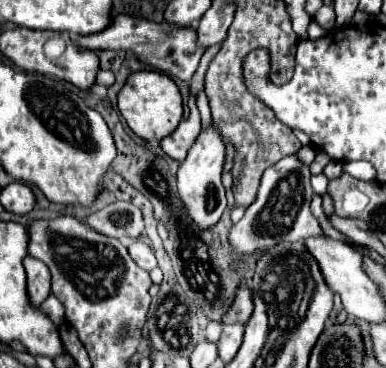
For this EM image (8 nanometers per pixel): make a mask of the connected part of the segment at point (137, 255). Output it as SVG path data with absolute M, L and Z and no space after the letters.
M133 241L129 245L129 255L133 257L133 261L145 269L145 271L151 271L153 267L157 267L157 261L155 261L155 255L151 251L151 247L145 243L145 241Z

